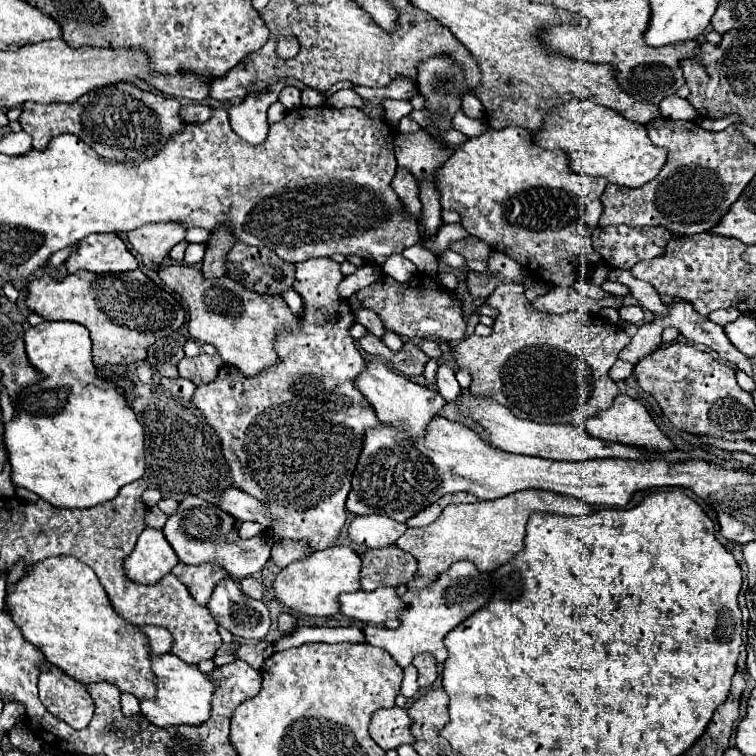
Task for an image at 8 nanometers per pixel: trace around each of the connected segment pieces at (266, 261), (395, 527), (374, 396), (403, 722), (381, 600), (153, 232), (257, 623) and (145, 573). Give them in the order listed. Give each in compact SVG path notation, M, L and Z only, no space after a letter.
M235 242L235 246L227 254L225 266L227 266L229 278L243 284L247 290L255 290L255 294L261 294L261 296L281 296L285 290L293 286L293 280L295 280L295 264L281 260L277 254L273 254L273 250L253 248L243 242Z
M355 516L349 524L349 538L357 544L363 544L367 548L387 548L395 546L397 538L405 534L407 526L393 522L385 516Z
M375 360L375 362L367 362L367 368L357 376L355 380L357 388L365 394L365 398L371 402L371 406L377 412L377 418L383 424L395 426L397 430L403 430L405 434L413 436L413 438L423 438L425 430L429 426L429 422L441 412L441 408L447 404L445 398L441 398L441 394L433 388L427 386L419 386L415 382L411 382L409 378L393 372L385 362Z
M399 706L377 710L373 714L369 734L379 746L383 746L383 750L395 750L401 744L415 742L411 734L411 718L407 716L407 710Z
M377 588L373 592L359 590L351 594L341 594L339 602L341 602L341 612L345 616L375 624L399 618L401 610L405 608L401 598L397 596L397 588Z
M145 224L127 234L131 246L141 254L149 270L159 270L169 250L185 238L185 228L179 224Z
M229 576L213 588L213 596L209 598L207 608L217 624L229 630L233 636L261 640L269 632L271 618L267 606L261 600L245 596L239 582Z
M145 528L135 550L125 560L125 574L139 584L155 584L179 562L161 530Z

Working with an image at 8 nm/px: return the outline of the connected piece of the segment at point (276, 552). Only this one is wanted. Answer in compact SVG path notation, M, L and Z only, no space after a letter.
M285 541L285 542L275 542L273 544L273 550L271 550L271 560L285 568L287 564L299 560L299 558L305 558L311 554L311 550L308 548L306 541Z

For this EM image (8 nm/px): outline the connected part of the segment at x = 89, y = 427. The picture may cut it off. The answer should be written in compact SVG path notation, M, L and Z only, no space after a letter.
M41 322L39 326L31 326L23 338L29 362L45 378L17 396L15 416L5 424L3 440L9 450L13 484L35 492L57 508L91 508L113 500L125 484L139 480L145 472L143 426L137 422L125 396L109 380L95 376L91 338L85 326L75 322Z

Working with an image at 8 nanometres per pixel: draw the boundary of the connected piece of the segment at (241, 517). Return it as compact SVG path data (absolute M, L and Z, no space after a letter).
M229 488L219 496L219 508L231 514L237 522L253 520L259 522L263 530L267 530L273 524L273 518L269 518L269 510L265 510L265 504L261 504L257 498L245 494L239 488Z

